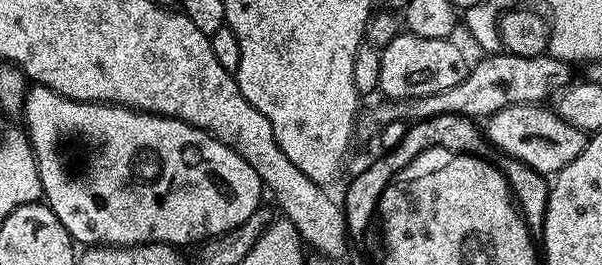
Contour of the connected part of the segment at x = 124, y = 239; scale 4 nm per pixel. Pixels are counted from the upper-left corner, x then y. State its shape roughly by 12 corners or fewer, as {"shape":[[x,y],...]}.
{"shape":[[46,87],[23,130],[74,244],[185,249],[262,206],[208,131]]}

